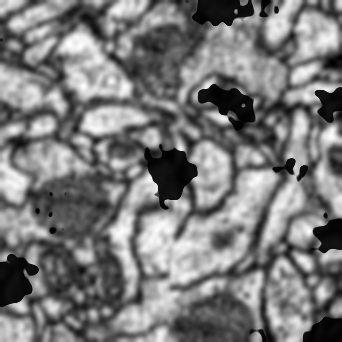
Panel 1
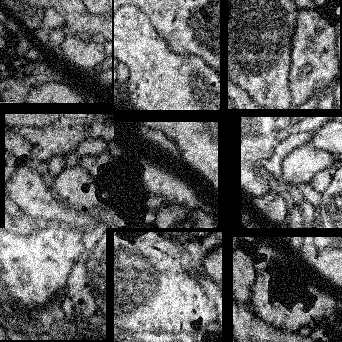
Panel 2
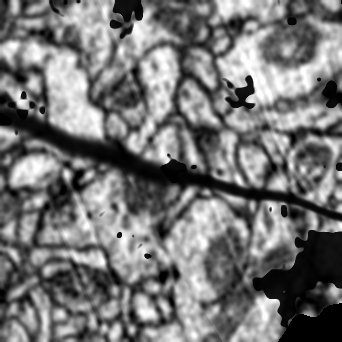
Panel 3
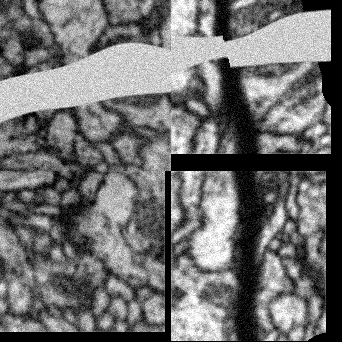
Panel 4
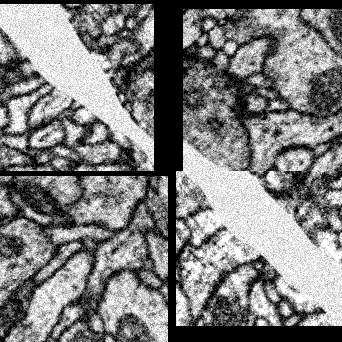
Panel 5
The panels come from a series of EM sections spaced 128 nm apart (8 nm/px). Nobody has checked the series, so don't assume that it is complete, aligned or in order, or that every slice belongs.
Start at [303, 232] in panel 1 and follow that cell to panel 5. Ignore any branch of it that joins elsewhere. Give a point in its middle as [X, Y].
[202, 225]

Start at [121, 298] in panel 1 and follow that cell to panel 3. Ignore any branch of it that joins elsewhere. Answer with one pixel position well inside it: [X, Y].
[158, 74]

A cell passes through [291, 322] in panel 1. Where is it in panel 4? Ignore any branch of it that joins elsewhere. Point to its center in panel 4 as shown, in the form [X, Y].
[272, 281]

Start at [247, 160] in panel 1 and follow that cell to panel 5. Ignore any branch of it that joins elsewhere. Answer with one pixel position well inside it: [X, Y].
[261, 307]

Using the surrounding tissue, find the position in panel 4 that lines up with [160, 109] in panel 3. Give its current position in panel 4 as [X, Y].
[186, 99]

